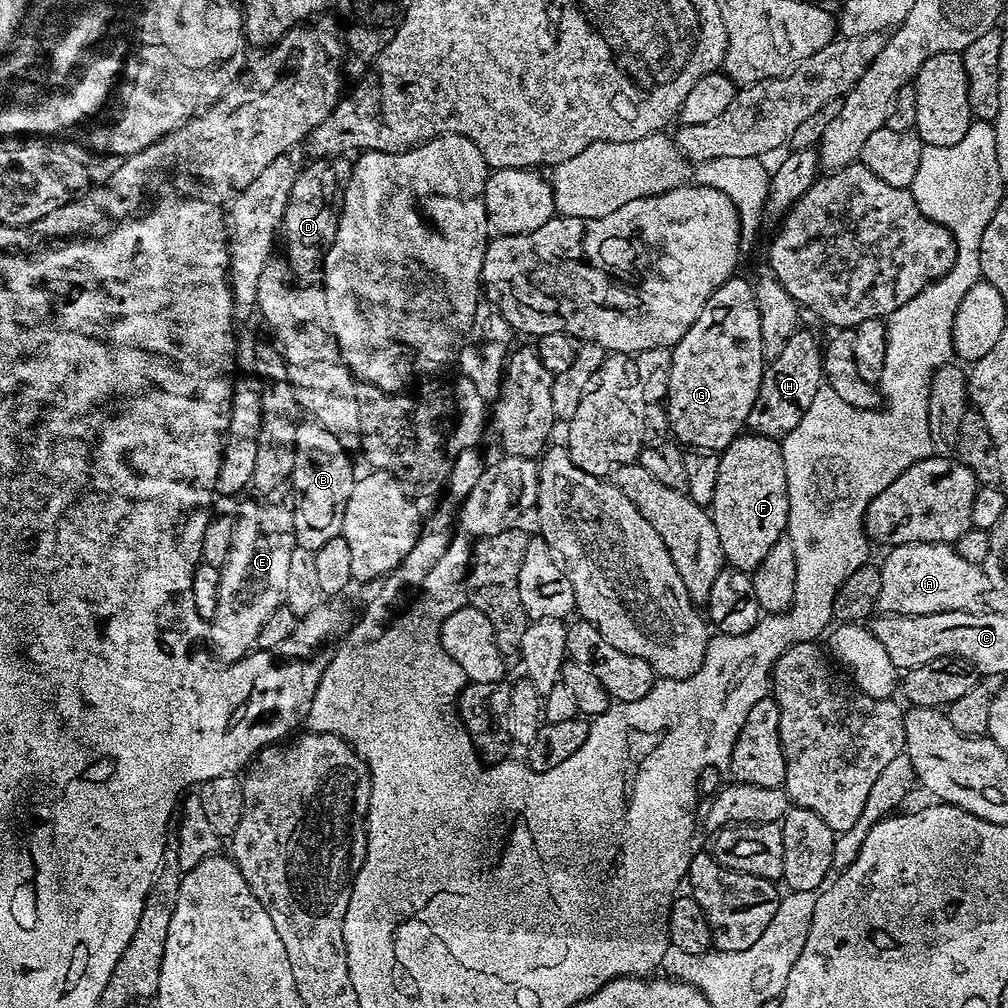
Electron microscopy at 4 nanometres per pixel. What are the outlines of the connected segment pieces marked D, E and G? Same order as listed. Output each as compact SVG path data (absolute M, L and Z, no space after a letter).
M327 156L305 163L290 190L280 232L282 248L284 244L283 259L287 260L288 267L292 269L292 275L297 281L315 281L323 269L324 255L336 241L338 212L334 206L341 203L342 181L347 182L352 176L352 165L353 161L348 156Z
M248 500L240 508L232 529L228 557L220 568L220 594L214 618L206 636L211 651L221 662L243 660L256 648L256 639L266 626L266 618L284 604L286 578L290 574L290 554L298 547L294 512L280 504L259 504Z
M740 274L733 275L706 302L702 314L686 330L686 334L672 348L672 370L670 372L670 390L668 424L681 445L692 450L721 453L745 431L748 415L758 398L760 384L764 380L766 357L762 344L762 322L756 301L756 289L753 281L743 280Z

